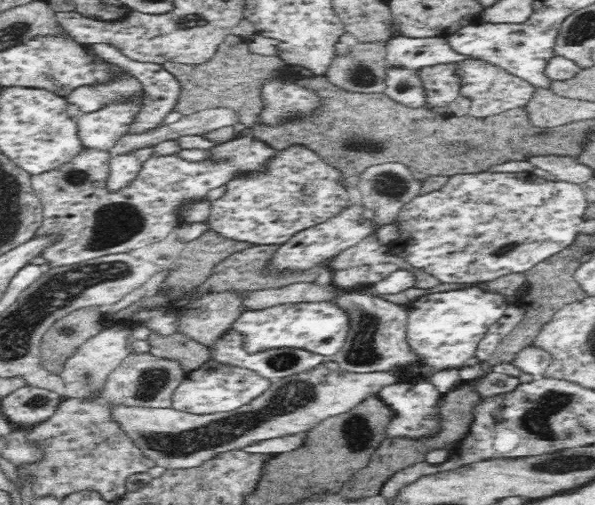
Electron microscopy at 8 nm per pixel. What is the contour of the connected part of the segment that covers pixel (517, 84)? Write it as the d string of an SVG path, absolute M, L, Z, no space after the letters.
M476 58L456 61L454 77L458 79L459 95L470 100L469 114L476 118L486 118L490 115L522 108L534 93L532 84L525 79L516 77L497 65Z

